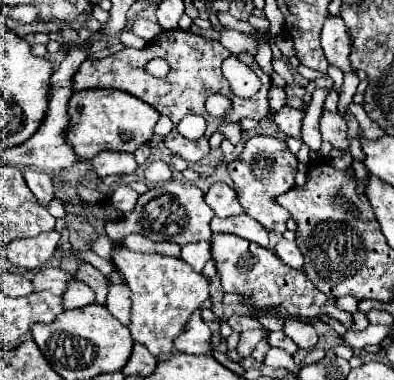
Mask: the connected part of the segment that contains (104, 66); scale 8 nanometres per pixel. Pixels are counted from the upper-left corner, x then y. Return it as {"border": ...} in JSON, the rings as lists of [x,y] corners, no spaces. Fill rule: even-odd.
{"border":[[[167,30],[163,32],[161,36],[157,36],[149,46],[145,46],[143,50],[135,50],[135,48],[123,48],[121,52],[113,54],[113,56],[107,56],[107,58],[101,58],[101,60],[91,60],[87,58],[77,74],[75,74],[75,88],[73,92],[81,92],[81,90],[93,90],[93,88],[117,88],[117,90],[125,90],[133,96],[137,96],[139,100],[151,104],[153,108],[157,108],[161,114],[169,116],[173,120],[173,124],[177,126],[181,122],[183,116],[187,114],[201,114],[205,120],[207,120],[207,130],[203,134],[203,138],[199,140],[187,140],[179,134],[177,128],[173,128],[167,136],[165,136],[165,144],[167,148],[181,156],[183,160],[187,162],[199,162],[203,156],[207,156],[209,152],[209,136],[217,130],[217,126],[221,122],[239,122],[241,118],[255,118],[255,120],[261,120],[267,112],[269,112],[269,102],[267,102],[267,90],[271,86],[271,76],[267,76],[259,64],[255,62],[255,58],[247,52],[241,52],[239,54],[239,60],[243,60],[249,68],[253,68],[253,72],[259,76],[261,80],[261,90],[253,96],[253,98],[237,98],[231,90],[229,90],[229,82],[225,80],[225,76],[221,74],[221,64],[225,58],[229,58],[231,52],[221,46],[219,40],[213,40],[213,38],[207,38],[207,36],[201,36],[201,34],[193,34],[193,32],[187,32],[187,30]],[[151,58],[165,58],[171,66],[167,78],[153,78],[145,72],[145,64],[151,60]],[[211,94],[223,94],[231,100],[231,110],[221,116],[221,118],[215,118],[211,116],[207,110],[205,110],[205,100],[211,96]]]}

